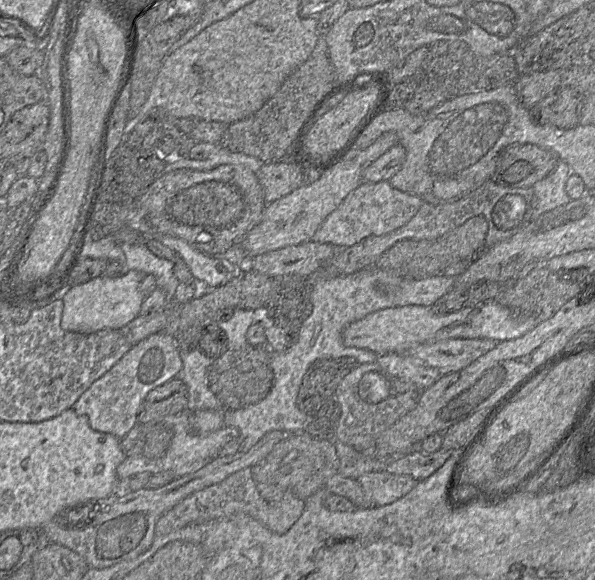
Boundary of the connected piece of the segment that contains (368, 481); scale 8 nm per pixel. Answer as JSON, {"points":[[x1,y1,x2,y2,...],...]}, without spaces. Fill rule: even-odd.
{"points":[[375,471,361,475,357,481,374,506,390,504,407,494,417,483,412,477]]}

